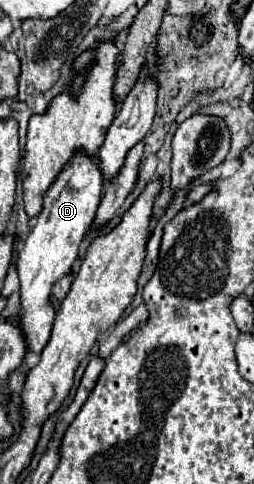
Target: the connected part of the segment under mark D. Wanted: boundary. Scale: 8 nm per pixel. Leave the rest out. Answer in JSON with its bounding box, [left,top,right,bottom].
[18,153,102,353]

